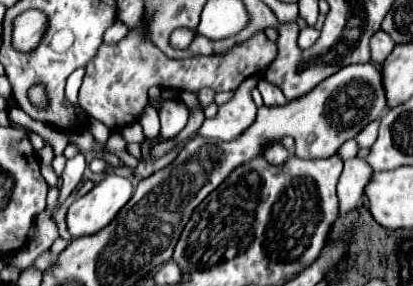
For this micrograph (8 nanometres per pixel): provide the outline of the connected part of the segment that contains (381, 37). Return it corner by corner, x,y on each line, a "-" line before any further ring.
378,31
378,33
374,33
374,37
370,39
370,49
372,49
372,61
376,63
376,65
380,65
382,67
382,63
386,61
386,57
392,53
392,49
394,49
394,41
390,39
390,35
386,35
384,31

